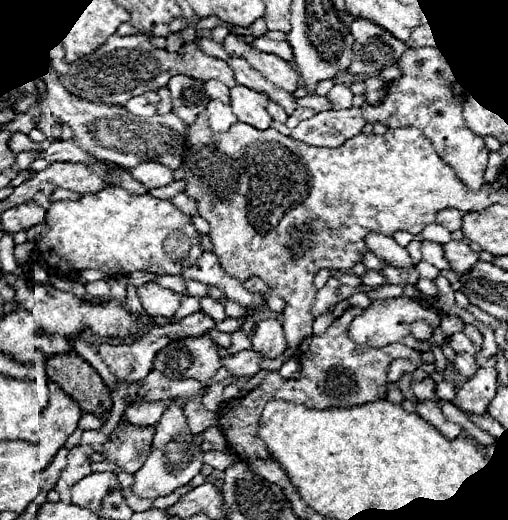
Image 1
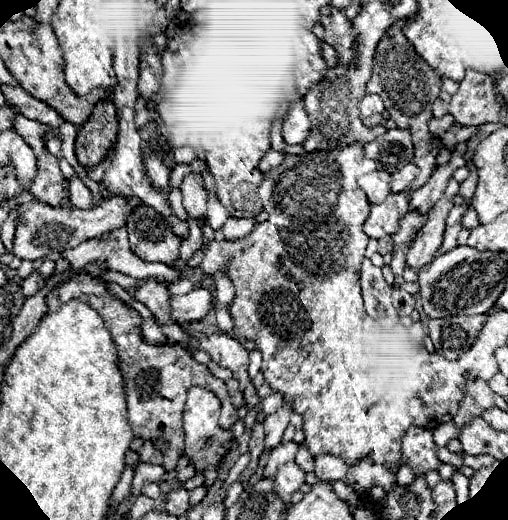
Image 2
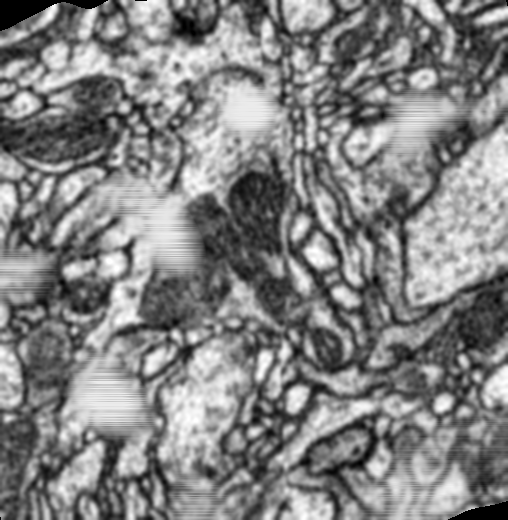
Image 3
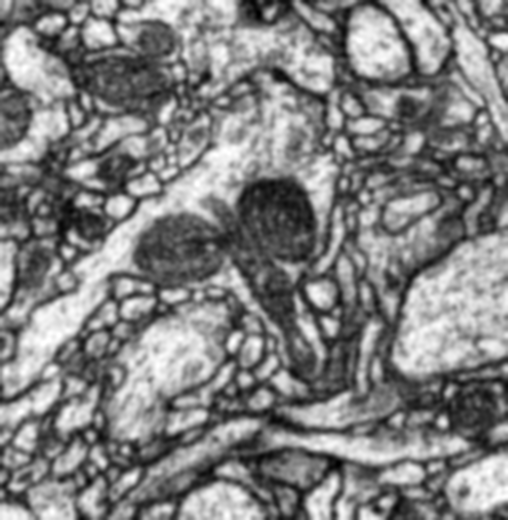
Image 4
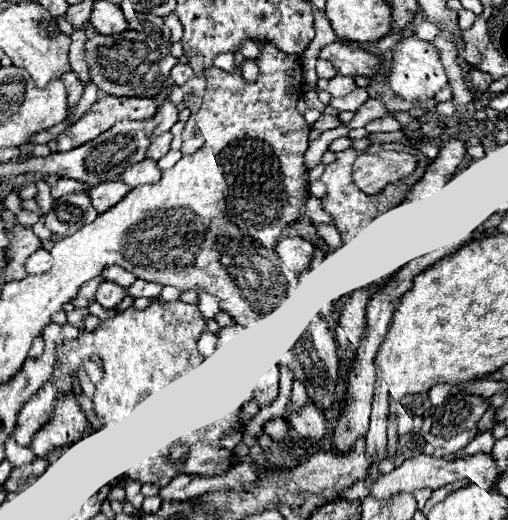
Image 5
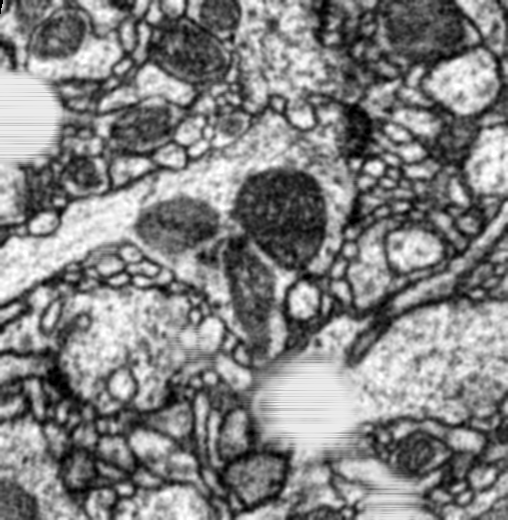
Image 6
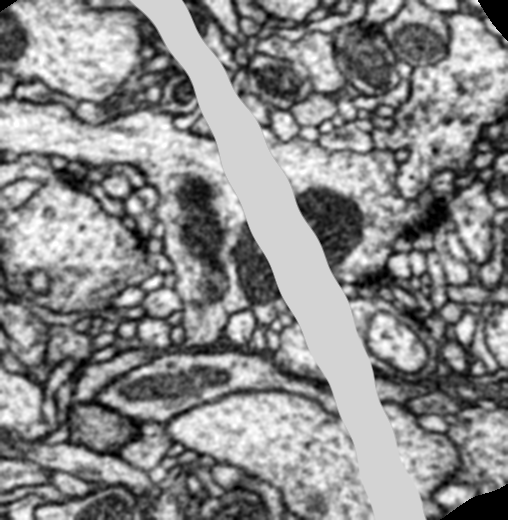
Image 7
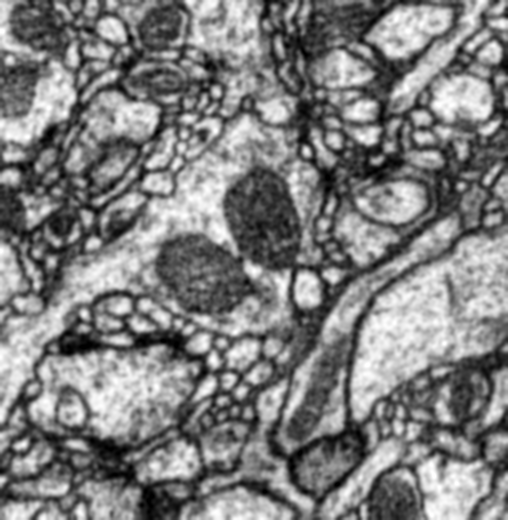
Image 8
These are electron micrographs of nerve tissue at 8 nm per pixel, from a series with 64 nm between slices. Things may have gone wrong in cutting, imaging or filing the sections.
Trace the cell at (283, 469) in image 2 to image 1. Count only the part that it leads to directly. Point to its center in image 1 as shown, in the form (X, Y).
(457, 253)

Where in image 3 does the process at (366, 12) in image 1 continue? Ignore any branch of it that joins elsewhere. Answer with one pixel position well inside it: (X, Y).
(165, 62)

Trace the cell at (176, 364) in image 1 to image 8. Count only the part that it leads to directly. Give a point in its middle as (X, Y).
(237, 217)

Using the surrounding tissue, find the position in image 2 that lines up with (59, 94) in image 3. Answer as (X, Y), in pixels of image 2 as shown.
(483, 326)

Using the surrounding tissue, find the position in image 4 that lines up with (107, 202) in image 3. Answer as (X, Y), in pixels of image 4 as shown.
(138, 157)

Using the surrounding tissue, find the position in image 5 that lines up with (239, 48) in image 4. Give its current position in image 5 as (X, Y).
(233, 4)

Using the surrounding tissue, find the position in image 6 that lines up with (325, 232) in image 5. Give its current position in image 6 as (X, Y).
(340, 293)

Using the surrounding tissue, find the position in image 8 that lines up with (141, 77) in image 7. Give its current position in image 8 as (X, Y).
(27, 251)

